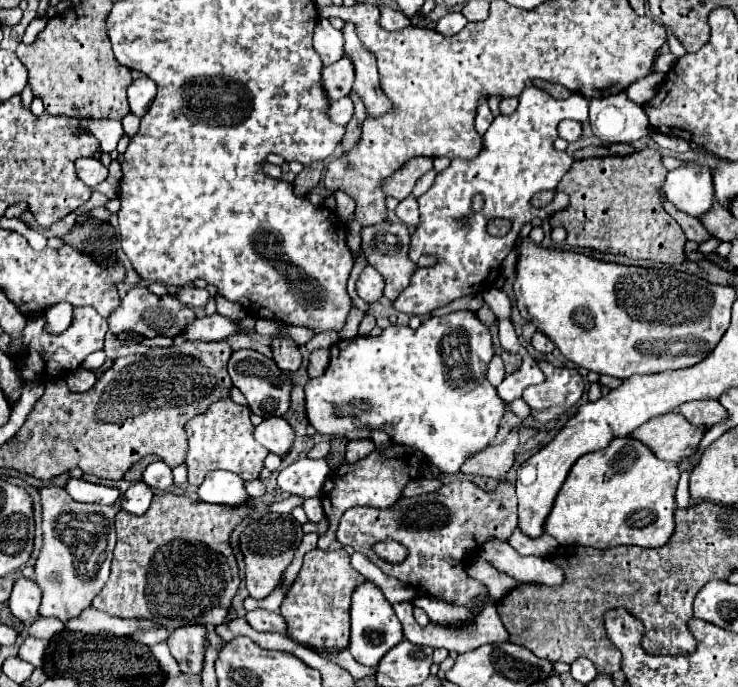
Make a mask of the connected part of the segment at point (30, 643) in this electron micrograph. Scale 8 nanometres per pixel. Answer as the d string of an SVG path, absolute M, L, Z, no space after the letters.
M28 636L24 640L24 644L20 646L20 652L18 656L30 664L34 664L36 668L42 666L42 656L44 656L44 650L48 646L48 640L42 640L42 638L32 638Z

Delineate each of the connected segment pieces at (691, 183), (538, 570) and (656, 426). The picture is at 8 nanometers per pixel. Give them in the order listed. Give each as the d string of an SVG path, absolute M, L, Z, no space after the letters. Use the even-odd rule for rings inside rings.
M688 160L684 166L670 170L662 186L666 198L682 212L700 216L714 204L714 186L710 168Z
M490 540L482 546L482 556L500 572L520 582L540 582L546 586L558 586L566 578L562 568L542 556L520 556L508 542Z
M670 412L648 420L636 428L632 436L644 442L660 460L684 462L696 454L706 430L708 428L694 428L682 414Z

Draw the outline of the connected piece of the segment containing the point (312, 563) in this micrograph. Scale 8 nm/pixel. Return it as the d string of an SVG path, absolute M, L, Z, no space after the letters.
M314 548L306 552L302 570L290 586L280 610L288 624L288 636L312 650L340 652L342 648L348 648L352 592L362 582L366 582L366 578L352 568L346 550L324 552L320 548Z

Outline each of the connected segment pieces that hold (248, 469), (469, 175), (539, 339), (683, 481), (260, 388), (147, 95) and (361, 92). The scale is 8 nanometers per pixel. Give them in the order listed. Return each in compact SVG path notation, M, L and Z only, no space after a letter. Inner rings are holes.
M230 398L218 400L206 412L188 420L184 430L188 438L188 456L184 462L188 466L188 484L200 486L204 476L218 468L230 470L242 476L242 480L256 480L260 476L268 450L254 440L254 424L248 406L234 404Z
M536 86L524 88L522 94L518 96L518 100L520 100L520 104L518 104L516 112L512 112L510 116L494 118L494 122L490 124L488 132L482 138L484 148L480 150L480 154L476 158L452 160L446 170L438 172L432 188L418 198L420 224L412 236L412 242L410 242L410 260L418 262L418 258L422 254L434 254L438 258L438 264L432 268L416 270L412 274L410 286L394 302L396 310L412 314L412 316L430 316L434 310L450 304L456 298L462 298L468 294L482 294L482 292L490 290L490 286L494 286L492 280L496 280L500 276L502 260L512 250L520 228L524 224L528 224L532 218L548 218L556 210L562 210L568 204L568 196L564 192L556 192L554 200L546 208L540 208L540 210L530 206L530 198L540 190L556 190L562 176L570 170L574 160L564 152L556 152L552 146L552 142L558 138L556 126L564 118L588 118L588 100L582 94L572 94L568 100L556 100L548 92L544 92L542 88L536 88ZM476 194L480 194L484 198L484 206L480 212L472 212L472 198ZM492 218L512 220L512 230L502 238L494 238L494 236L486 234L486 226Z
M536 332L536 334L534 334L532 346L534 346L534 350L540 352L540 354L552 354L552 350L554 350L554 344L552 344L542 332Z
M684 470L682 478L678 482L678 490L676 490L676 506L685 509L690 506L690 494L688 494L688 478L690 478L692 470Z
M238 350L232 354L228 362L228 374L232 378L232 384L246 396L250 410L256 416L284 416L290 406L290 390L292 382L286 372L282 372L274 360L266 358L264 354L258 354L254 350Z
M142 76L142 78L134 80L134 82L130 84L130 88L128 88L130 112L134 112L134 116L142 118L142 116L148 112L148 108L150 108L150 104L152 104L154 96L156 96L156 84L154 84L150 78Z
M346 22L344 30L344 54L348 54L354 62L356 68L356 80L354 80L354 88L352 92L360 96L360 100L366 106L368 116L384 116L386 112L392 112L392 104L390 98L386 98L386 94L380 88L378 82L378 70L376 70L376 58L372 52L368 52L354 30L354 24Z

